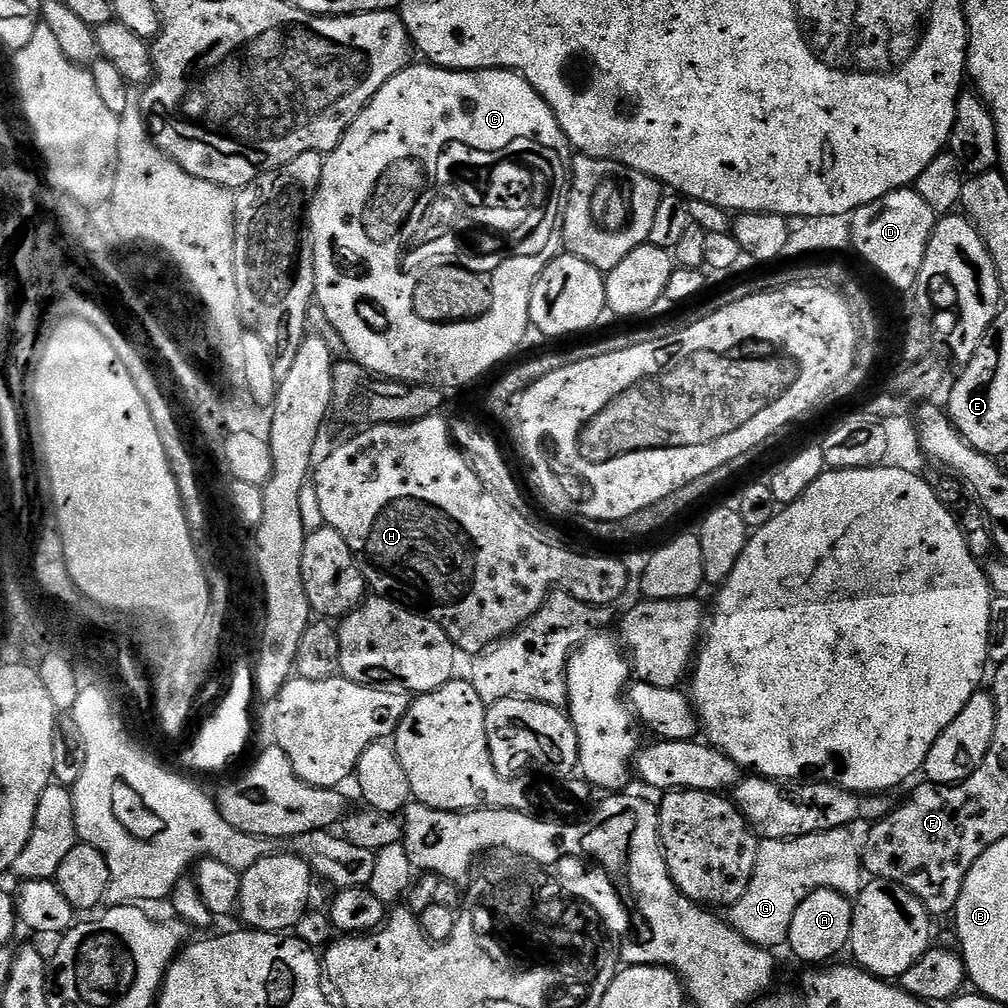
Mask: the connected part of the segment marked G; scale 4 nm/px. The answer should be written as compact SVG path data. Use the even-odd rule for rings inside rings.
M839 828L793 840L760 840L750 886L746 886L746 894L742 894L742 898L730 908L732 929L743 940L760 948L776 950L779 944L787 945L794 910L798 910L810 894L829 888L855 898L866 883L866 873L861 845L850 833L848 828Z

